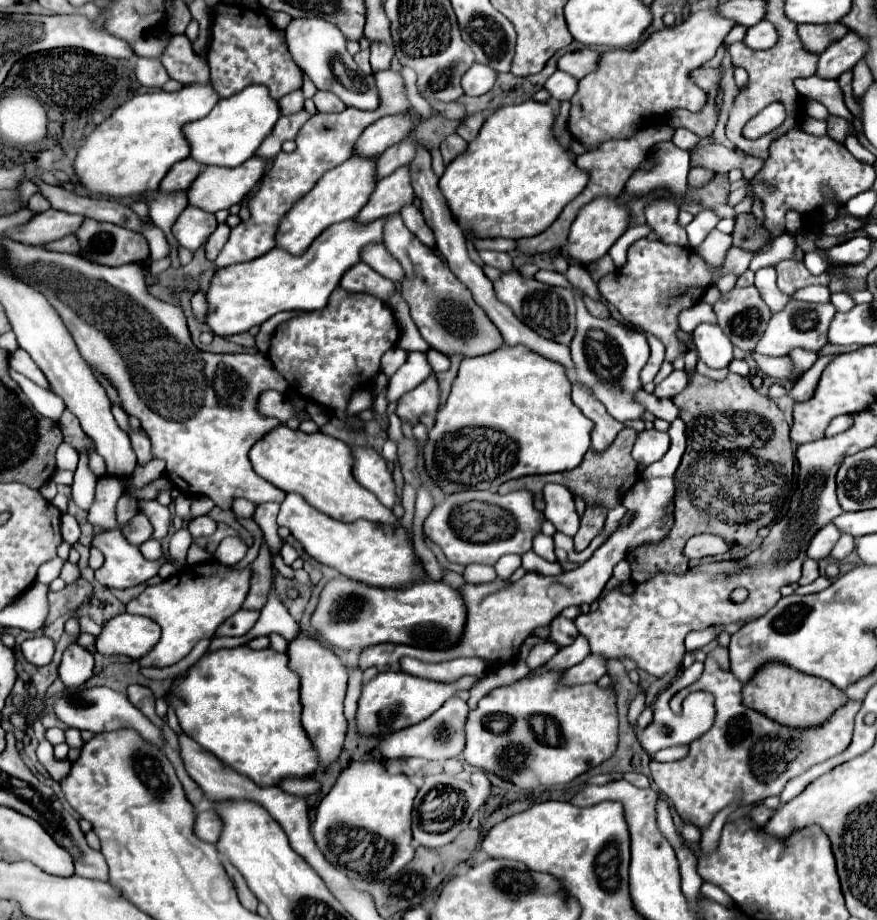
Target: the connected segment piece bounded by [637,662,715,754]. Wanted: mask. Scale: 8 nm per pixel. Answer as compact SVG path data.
M695 662L691 668L683 670L681 676L667 688L659 694L659 698L655 700L655 710L653 710L653 720L651 724L641 730L637 734L637 740L641 744L641 748L647 752L647 754L655 754L657 750L661 748L671 748L671 746L687 746L691 744L693 740L697 740L701 734L705 734L705 730L711 728L713 724L713 716L715 716L715 708L713 708L713 696L707 694L707 692L693 692L685 698L683 702L683 710L681 714L675 714L671 708L669 708L669 700L673 698L673 694L677 694L677 690L689 686L691 682L695 682L703 672L703 662Z

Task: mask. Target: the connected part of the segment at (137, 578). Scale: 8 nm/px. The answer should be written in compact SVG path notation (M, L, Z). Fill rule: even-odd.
M119 530L99 532L91 540L93 548L103 550L105 562L95 572L95 580L107 588L129 588L137 586L143 580L157 576L159 568L167 562L173 562L171 556L163 554L159 560L145 560L137 546L129 544Z

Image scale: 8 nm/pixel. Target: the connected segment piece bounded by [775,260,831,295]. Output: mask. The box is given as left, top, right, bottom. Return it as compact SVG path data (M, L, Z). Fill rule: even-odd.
M786 260L780 262L775 268L777 271L778 287L787 295L795 293L798 286L813 286L813 284L829 286L829 282L831 282L831 276L827 272L821 274L821 276L809 274L809 270L805 268L803 262Z

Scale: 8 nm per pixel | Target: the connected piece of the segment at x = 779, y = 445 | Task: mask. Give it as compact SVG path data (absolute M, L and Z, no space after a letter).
M693 374L683 392L673 398L673 404L681 408L681 420L685 422L687 434L687 450L683 460L675 472L675 524L667 538L657 544L643 544L641 548L631 550L627 554L627 562L631 564L633 582L645 582L657 572L675 572L683 574L687 570L687 560L683 556L683 548L687 540L701 532L711 532L723 536L729 544L747 546L757 530L769 526L775 520L783 500L787 498L787 490L791 490L793 480L793 446L789 440L789 424L785 422L779 406L757 392L745 376L729 374L725 380L715 382L707 376Z

